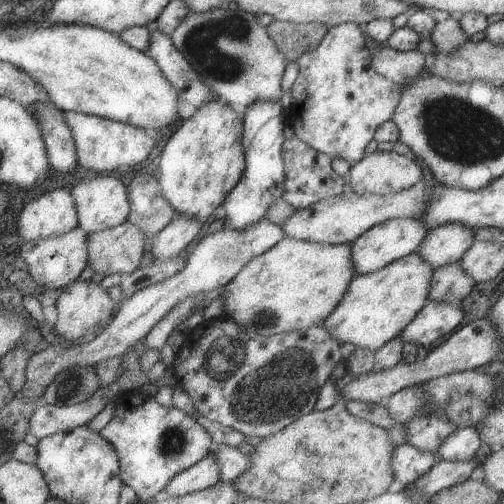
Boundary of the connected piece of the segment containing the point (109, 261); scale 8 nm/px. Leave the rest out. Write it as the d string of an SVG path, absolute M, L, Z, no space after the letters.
M127 220L86 238L88 267L104 277L109 274L129 275L142 264L148 237Z

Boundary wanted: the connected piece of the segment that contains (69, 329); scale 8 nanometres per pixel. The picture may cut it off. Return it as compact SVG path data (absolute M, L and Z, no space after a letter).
M90 280L72 282L72 284L63 287L55 306L58 310L56 333L71 345L79 345L100 334L105 329L106 320L110 321L115 314L115 302L110 298L109 292Z

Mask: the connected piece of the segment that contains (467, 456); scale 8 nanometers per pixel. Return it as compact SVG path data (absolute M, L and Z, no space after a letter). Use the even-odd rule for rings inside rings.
M475 427L456 428L440 446L439 458L450 462L468 462L484 443Z

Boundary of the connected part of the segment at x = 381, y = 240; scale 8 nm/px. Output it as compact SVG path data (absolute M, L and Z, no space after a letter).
M418 217L386 219L384 222L372 226L351 244L352 264L354 264L354 272L356 272L354 276L378 272L395 260L416 253L428 231L424 222L418 220Z

